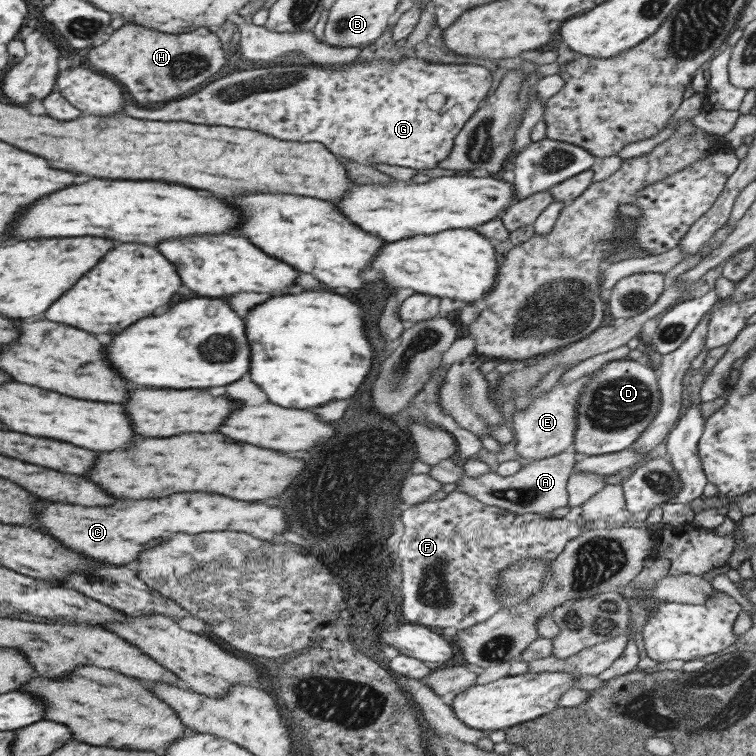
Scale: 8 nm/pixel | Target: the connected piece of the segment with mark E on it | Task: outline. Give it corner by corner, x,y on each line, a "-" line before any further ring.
589,372
570,384
559,384
557,381
550,390
535,396
525,410
514,410
512,413
512,426
515,435
514,449
519,456
529,460
539,460
563,452
574,440
576,427
575,407
579,391
585,383
593,377

